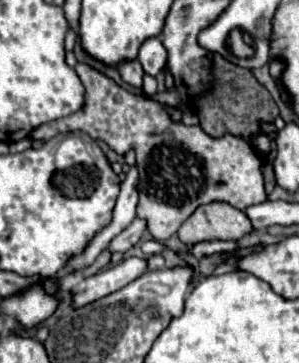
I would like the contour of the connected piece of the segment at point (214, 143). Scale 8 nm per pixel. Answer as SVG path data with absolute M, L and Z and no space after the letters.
M77 64L75 72L87 90L83 108L65 118L41 124L31 132L31 138L49 140L61 132L81 130L91 138L105 140L117 154L135 148L139 166L137 216L147 220L147 232L151 232L155 240L173 236L197 206L209 204L211 200L227 202L237 210L247 210L249 206L267 200L261 160L247 140L231 134L211 138L199 126L173 124L159 102L123 90L111 78L91 70L87 64Z

